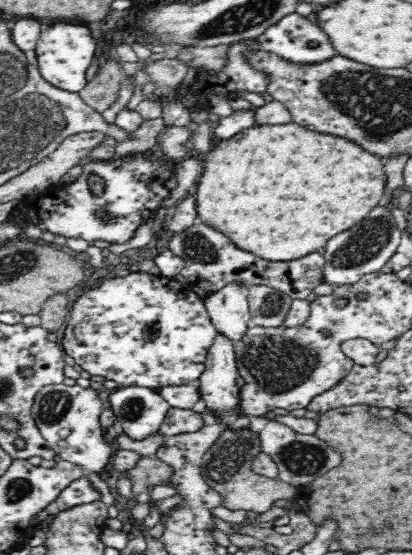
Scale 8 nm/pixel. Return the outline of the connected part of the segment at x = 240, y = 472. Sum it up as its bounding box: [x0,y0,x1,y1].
[201,427,297,514]

